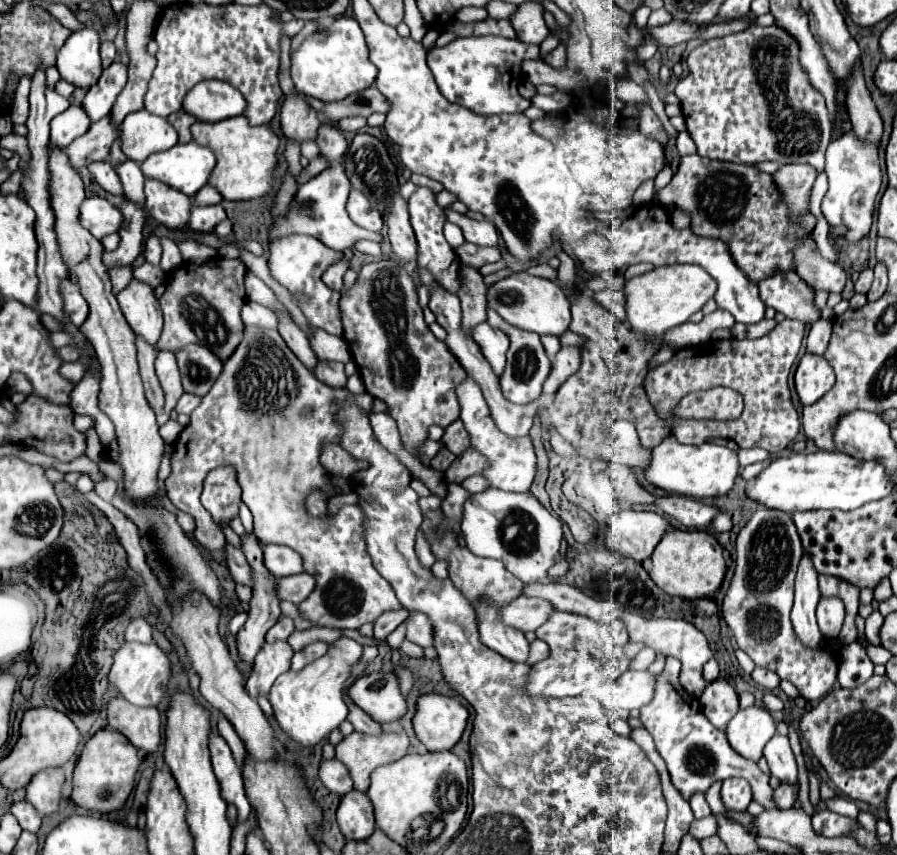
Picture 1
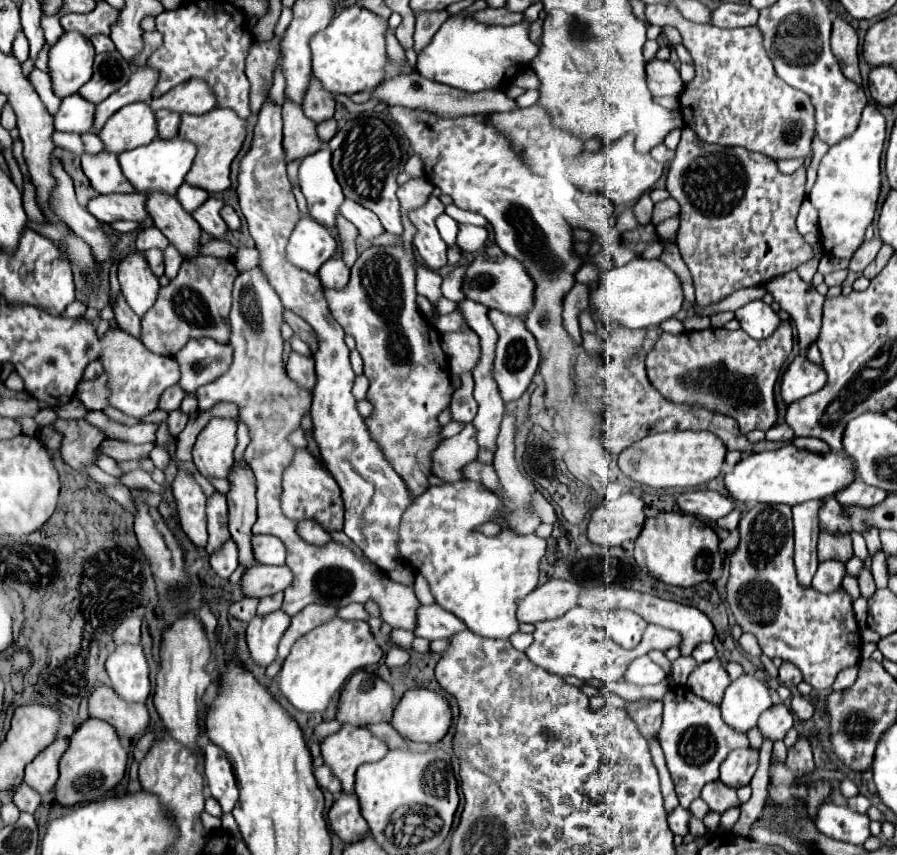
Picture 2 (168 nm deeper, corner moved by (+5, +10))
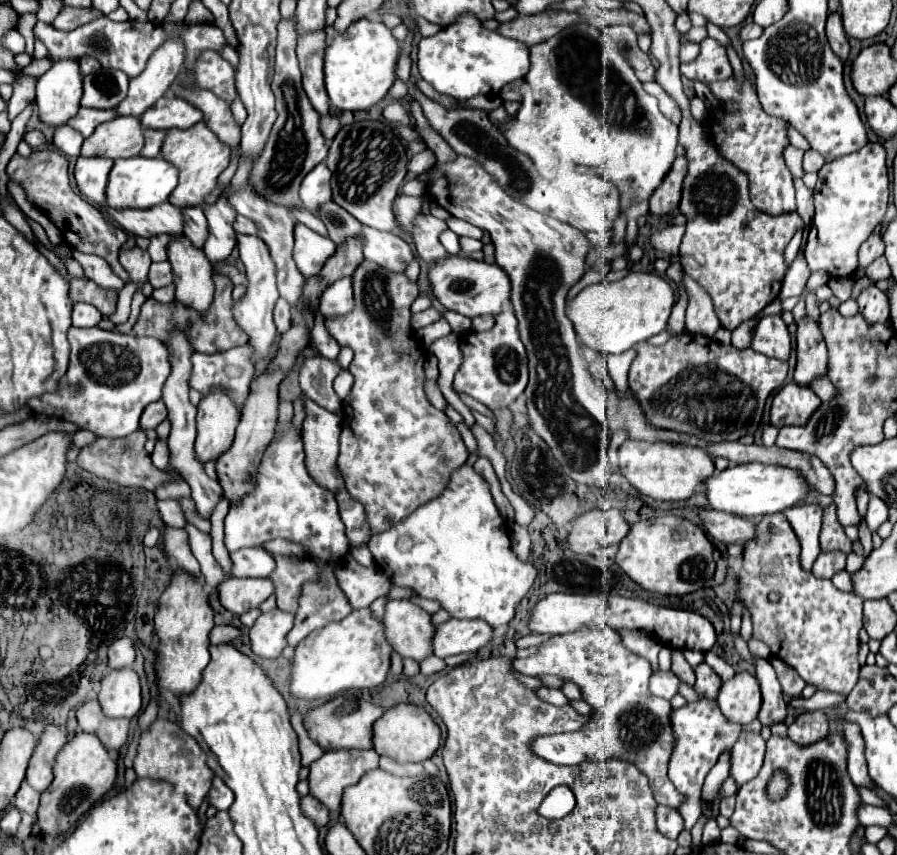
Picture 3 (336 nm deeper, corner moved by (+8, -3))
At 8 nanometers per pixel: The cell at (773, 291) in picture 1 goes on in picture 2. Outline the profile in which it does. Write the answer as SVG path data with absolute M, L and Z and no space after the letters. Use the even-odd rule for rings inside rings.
M795 270L773 278L771 284L765 284L765 288L793 318L799 332L799 348L803 354L819 336L821 308L825 298L815 290L815 286L805 284Z

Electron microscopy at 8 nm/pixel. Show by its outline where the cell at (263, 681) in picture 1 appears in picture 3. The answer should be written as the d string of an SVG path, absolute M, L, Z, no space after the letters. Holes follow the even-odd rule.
M280 609L262 613L250 629L250 645L256 657L276 659L286 647L286 635L292 629L294 617Z

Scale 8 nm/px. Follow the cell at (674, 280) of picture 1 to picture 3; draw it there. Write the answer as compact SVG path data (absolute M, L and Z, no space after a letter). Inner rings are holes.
M630 271L618 281L602 281L598 285L582 289L566 305L566 313L586 347L602 353L624 353L636 343L664 331L672 307L674 289L662 275Z

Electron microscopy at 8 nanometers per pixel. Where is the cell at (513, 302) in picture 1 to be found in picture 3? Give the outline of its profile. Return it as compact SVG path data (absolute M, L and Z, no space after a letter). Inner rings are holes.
M452 255L432 265L430 283L432 283L434 295L446 309L456 311L466 317L480 317L480 315L496 317L510 303L512 285L510 285L506 271L500 269L498 265L490 265L484 261L474 261L474 259Z

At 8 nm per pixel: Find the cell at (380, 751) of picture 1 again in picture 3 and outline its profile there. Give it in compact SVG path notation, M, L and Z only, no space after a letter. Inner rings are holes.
M342 749L342 751L326 751L318 761L310 765L310 793L320 799L330 811L340 811L342 807L342 793L346 787L356 785L362 775L370 769L378 767L378 753L374 749L370 751L354 751L354 749Z

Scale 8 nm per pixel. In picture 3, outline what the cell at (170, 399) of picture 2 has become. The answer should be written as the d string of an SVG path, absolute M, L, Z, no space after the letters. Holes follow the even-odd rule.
M164 401L150 403L150 405L144 409L144 413L142 413L140 427L142 427L142 429L156 429L166 417L168 417L168 411L166 411Z

